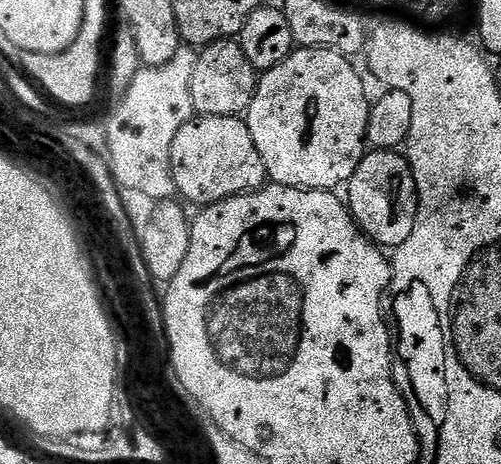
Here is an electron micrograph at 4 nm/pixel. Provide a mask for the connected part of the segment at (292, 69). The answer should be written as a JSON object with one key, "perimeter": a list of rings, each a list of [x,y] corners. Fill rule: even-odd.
{"perimeter":[[[303,47],[258,80],[252,105],[245,113],[248,133],[256,141],[256,153],[264,161],[270,183],[285,187],[303,187],[309,191],[333,191],[345,188],[360,161],[368,154],[366,129],[372,99],[356,73],[353,62],[330,47]]]}

